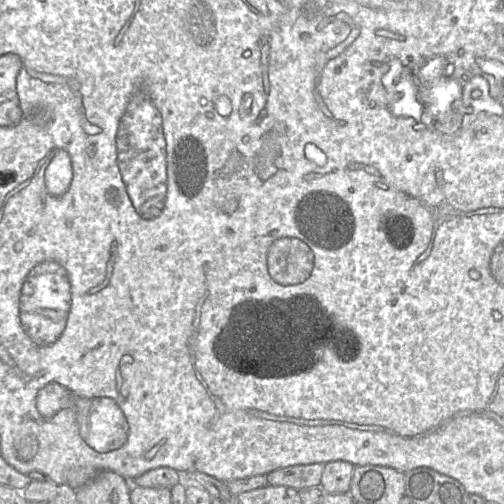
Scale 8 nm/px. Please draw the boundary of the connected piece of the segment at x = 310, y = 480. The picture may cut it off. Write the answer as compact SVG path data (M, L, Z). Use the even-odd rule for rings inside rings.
M325 464L292 465L267 474L267 485L287 486L296 490L320 485Z

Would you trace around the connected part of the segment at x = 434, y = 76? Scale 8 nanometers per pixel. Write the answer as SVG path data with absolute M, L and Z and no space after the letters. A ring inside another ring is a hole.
M435 56L414 74L424 106L422 122L430 127L432 120L446 114L450 106L461 97L461 87L451 77L450 68L444 56Z

